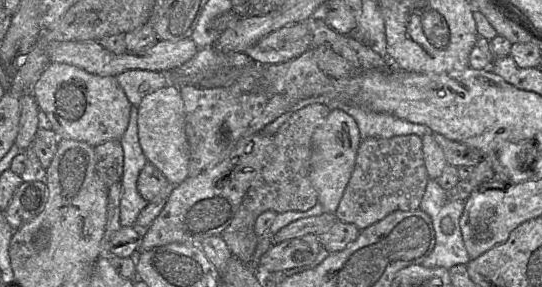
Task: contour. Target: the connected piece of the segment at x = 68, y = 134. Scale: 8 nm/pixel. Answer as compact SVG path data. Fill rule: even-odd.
M50 63L33 85L33 96L42 112L43 125L49 125L60 139L84 141L96 147L108 140L121 140L132 104L115 76L90 74L65 64Z

